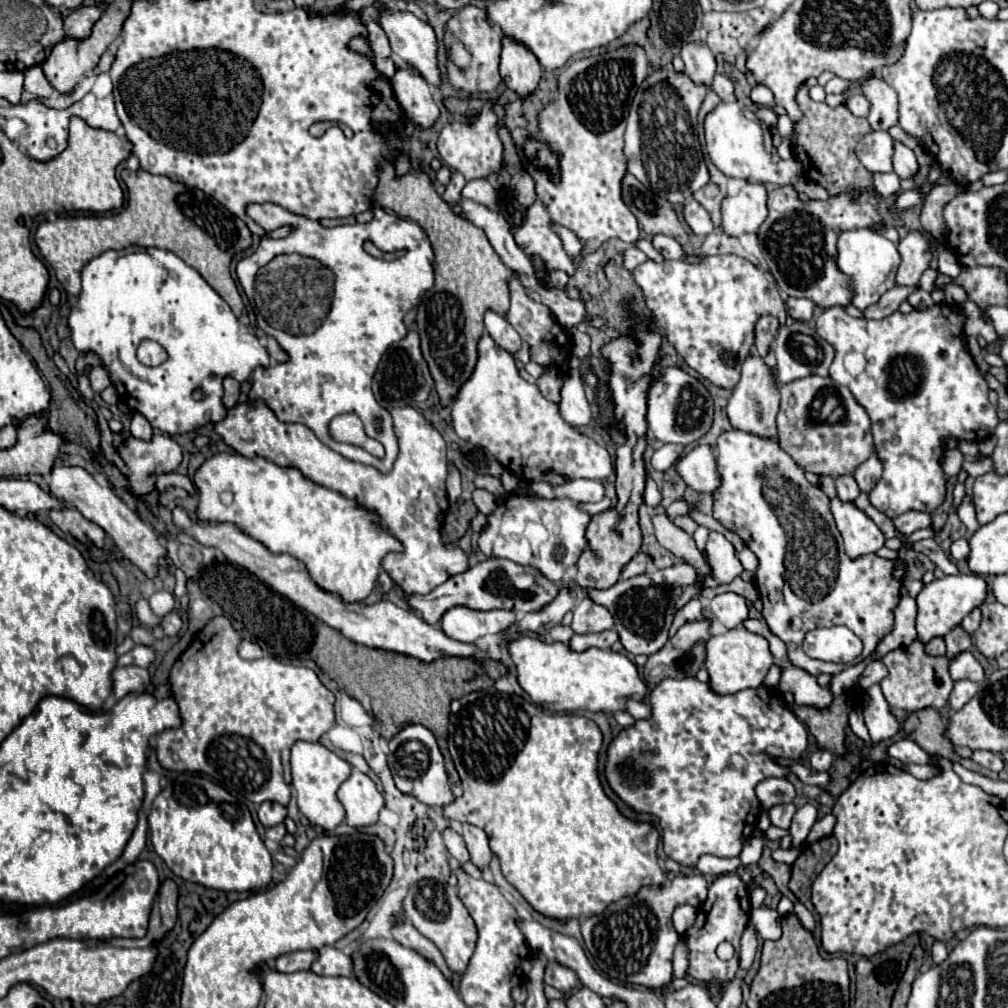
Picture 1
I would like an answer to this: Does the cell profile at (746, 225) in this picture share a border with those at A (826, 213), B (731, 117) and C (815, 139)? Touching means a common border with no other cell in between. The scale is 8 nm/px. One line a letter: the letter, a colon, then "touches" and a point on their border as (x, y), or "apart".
A: touches (767, 211)
B: touches (756, 182)
C: apart

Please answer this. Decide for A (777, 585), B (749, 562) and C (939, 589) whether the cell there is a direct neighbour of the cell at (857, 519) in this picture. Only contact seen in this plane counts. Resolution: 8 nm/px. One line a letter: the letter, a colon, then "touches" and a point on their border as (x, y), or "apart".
A: touches (842, 539)
B: apart
C: apart

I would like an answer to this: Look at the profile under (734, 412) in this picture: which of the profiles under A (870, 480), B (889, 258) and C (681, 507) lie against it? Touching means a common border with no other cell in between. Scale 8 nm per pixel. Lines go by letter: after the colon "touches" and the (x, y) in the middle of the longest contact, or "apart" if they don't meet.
A: apart
B: apart
C: apart

